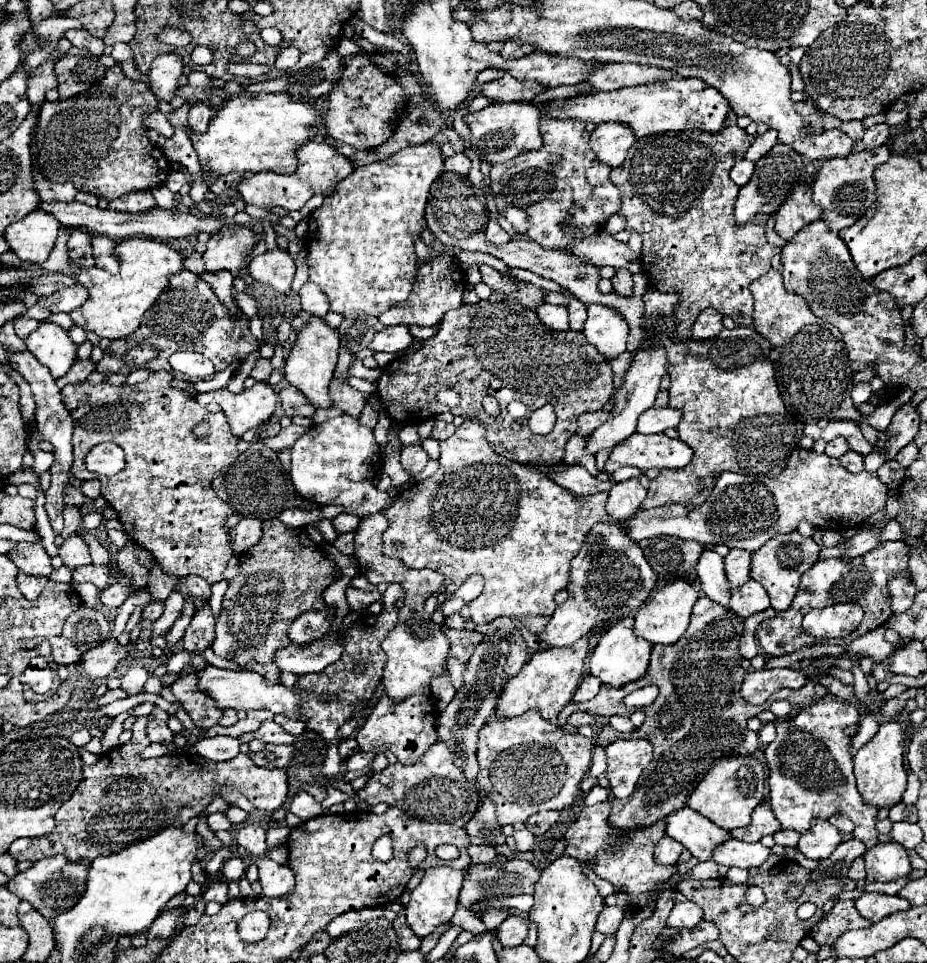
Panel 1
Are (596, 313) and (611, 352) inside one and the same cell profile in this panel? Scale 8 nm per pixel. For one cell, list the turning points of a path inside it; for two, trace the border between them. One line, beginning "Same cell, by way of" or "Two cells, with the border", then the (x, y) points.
Same cell, by way of (604, 314)

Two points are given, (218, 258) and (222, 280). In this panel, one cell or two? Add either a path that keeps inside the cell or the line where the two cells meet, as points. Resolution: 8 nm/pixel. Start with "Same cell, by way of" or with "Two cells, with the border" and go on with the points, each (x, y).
Two cells, with the border (206, 271), (216, 272), (221, 270), (228, 270), (230, 273), (233, 273), (233, 276), (235, 278)

